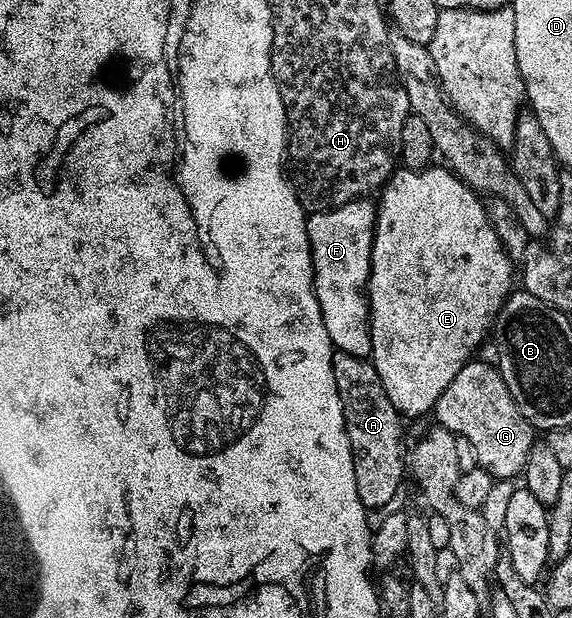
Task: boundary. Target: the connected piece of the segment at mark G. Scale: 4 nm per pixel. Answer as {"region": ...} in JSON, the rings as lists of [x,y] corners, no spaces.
{"region":[[[480,358],[464,365],[462,370],[442,390],[434,409],[439,427],[466,438],[474,446],[476,463],[485,468],[497,481],[519,477],[526,466],[526,454],[534,442],[532,424],[514,402],[506,382],[500,377],[499,367],[483,364]]]}

